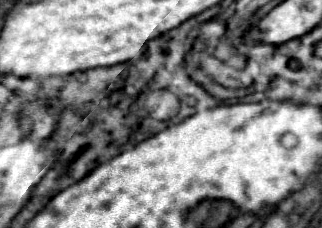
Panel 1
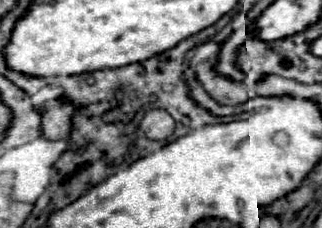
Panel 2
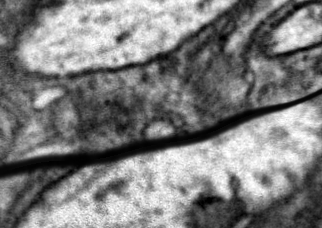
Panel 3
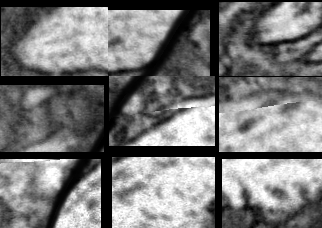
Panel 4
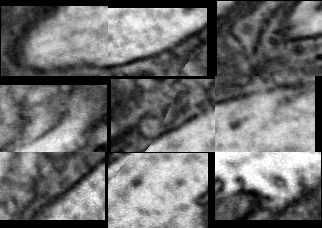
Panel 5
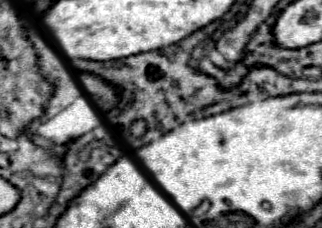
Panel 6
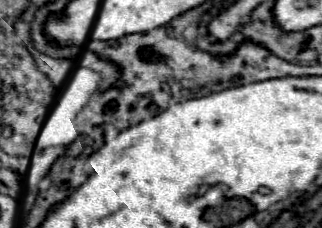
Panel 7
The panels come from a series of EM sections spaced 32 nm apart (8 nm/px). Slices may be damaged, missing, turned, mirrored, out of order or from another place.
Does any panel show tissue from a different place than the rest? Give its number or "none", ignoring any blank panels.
none

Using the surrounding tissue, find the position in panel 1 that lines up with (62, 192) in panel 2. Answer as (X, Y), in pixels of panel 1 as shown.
(66, 173)

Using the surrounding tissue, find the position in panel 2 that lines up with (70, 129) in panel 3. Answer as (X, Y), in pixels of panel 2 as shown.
(67, 122)

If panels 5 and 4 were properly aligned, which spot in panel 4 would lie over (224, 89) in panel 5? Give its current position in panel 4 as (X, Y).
(202, 82)

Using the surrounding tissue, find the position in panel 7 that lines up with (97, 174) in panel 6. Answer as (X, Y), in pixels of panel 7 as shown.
(73, 187)

